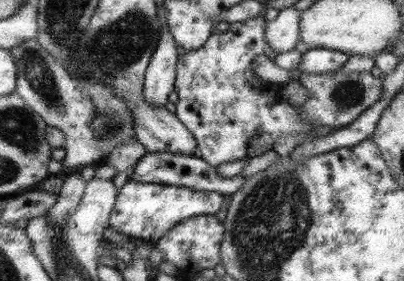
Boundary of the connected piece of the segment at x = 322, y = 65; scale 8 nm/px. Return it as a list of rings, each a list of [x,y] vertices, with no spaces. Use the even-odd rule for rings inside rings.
[[[311,48],[302,54],[302,62],[297,71],[308,74],[324,74],[341,70],[349,56],[343,52],[327,48]]]

